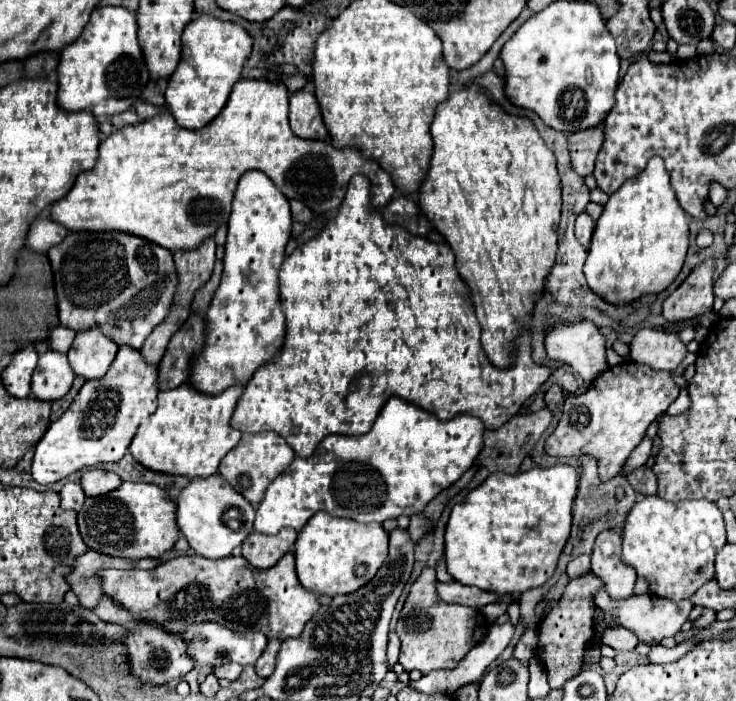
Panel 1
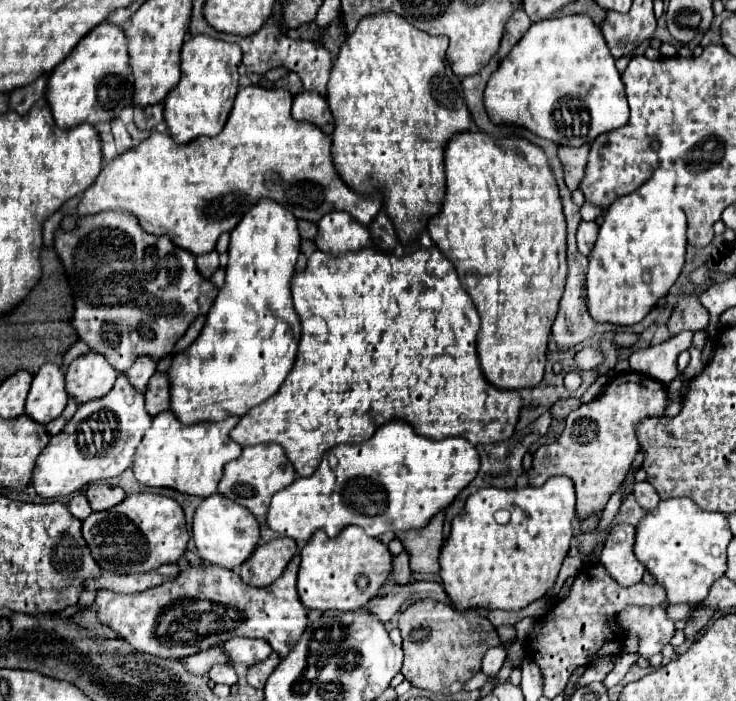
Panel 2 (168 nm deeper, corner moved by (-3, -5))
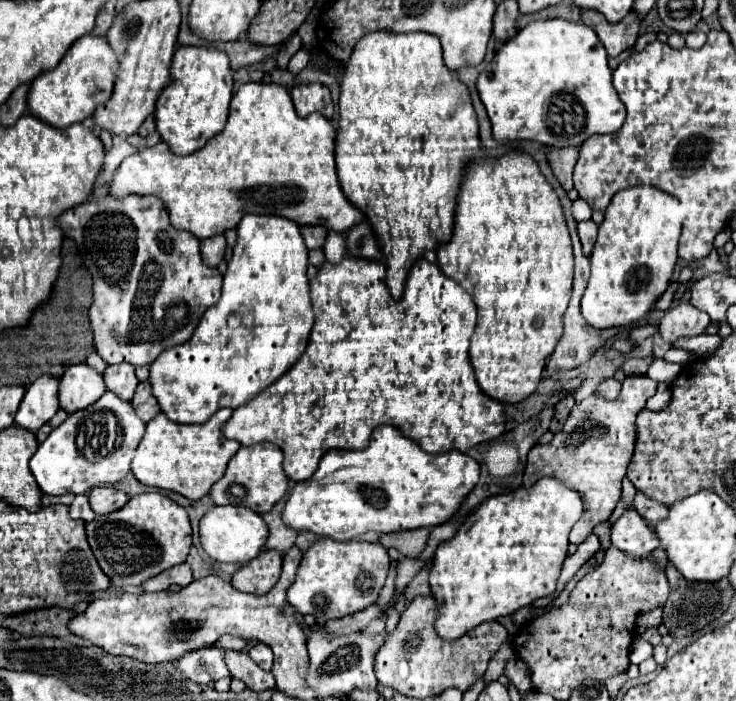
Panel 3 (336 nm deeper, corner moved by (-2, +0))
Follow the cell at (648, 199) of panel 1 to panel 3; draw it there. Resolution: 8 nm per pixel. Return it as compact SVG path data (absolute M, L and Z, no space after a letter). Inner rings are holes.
M638 185L638 187L618 191L612 197L606 209L606 217L598 227L598 239L590 255L592 275L582 297L582 315L592 327L606 329L606 327L630 325L642 319L650 311L654 301L666 291L672 279L672 273L678 261L680 229L682 229L682 213L680 213L678 199L658 187Z

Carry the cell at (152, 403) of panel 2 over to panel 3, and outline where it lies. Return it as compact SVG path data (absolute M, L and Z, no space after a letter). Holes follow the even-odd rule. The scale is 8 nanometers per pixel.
M142 381L142 383L138 385L138 389L136 389L134 397L132 397L132 405L134 405L138 417L140 417L142 421L146 421L146 423L148 423L154 415L160 413L160 405L158 405L156 397L152 395L150 381Z

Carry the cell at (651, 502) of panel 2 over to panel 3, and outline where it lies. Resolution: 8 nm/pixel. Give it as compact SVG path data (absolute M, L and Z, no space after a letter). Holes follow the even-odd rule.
M642 491L636 493L632 507L634 507L644 519L648 519L650 525L658 523L658 519L664 519L664 517L666 517L666 511L668 511L666 505L662 505L660 501L654 501L654 499L650 499L650 497L646 497Z

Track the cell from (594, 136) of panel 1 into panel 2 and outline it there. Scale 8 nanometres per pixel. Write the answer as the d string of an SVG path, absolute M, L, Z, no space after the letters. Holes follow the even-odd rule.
M583 144L579 148L571 146L561 146L559 148L559 160L563 164L563 174L565 174L565 184L573 192L577 190L583 174L585 174L585 164L587 164L587 154L589 146Z

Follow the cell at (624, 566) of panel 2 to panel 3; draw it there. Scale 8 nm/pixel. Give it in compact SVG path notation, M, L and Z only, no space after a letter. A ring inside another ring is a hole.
M628 507L612 525L612 545L628 555L642 559L658 547L658 539L644 523L644 519L632 507Z

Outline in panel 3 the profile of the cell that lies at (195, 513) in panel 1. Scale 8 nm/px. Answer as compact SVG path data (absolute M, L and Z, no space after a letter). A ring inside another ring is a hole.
M214 505L200 519L200 543L206 555L214 561L244 565L264 549L266 537L268 537L268 527L264 519L242 505Z

